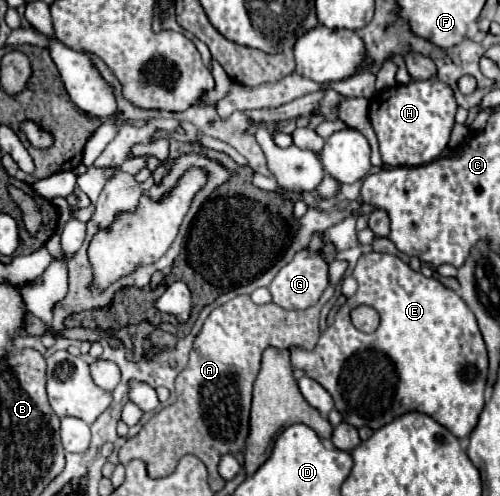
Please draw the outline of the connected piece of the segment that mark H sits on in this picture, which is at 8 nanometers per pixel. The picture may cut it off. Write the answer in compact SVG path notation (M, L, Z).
M441 80L411 82L405 86L393 86L377 92L369 100L371 126L379 140L381 160L387 166L419 166L427 164L445 150L451 128L455 124L457 102L451 86Z

